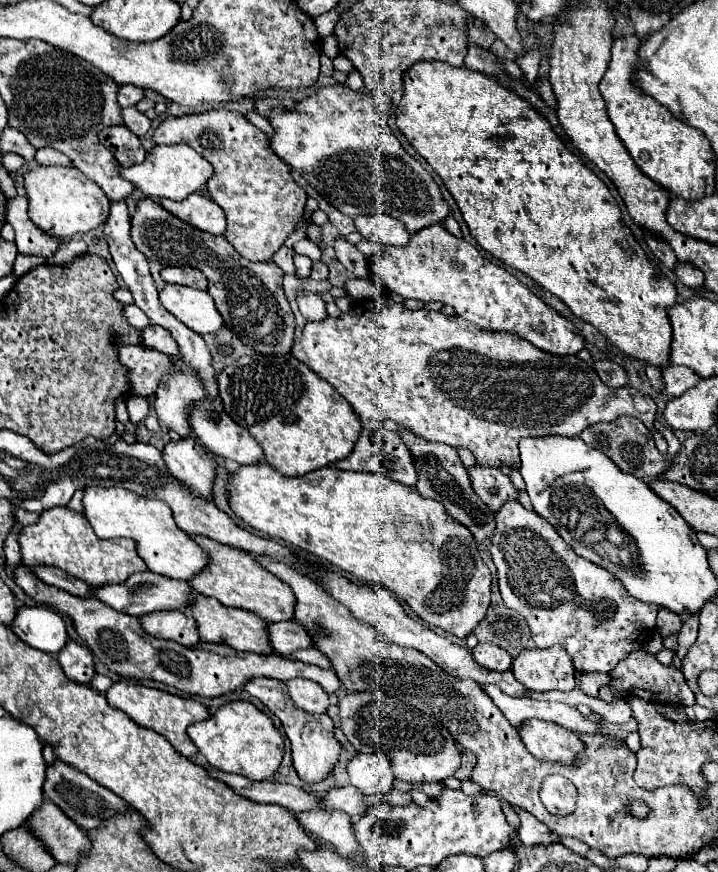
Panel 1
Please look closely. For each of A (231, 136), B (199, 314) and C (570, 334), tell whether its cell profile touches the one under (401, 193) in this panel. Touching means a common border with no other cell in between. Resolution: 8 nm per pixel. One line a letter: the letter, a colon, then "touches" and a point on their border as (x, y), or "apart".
A: touches (277, 155)
B: apart
C: touches (426, 226)

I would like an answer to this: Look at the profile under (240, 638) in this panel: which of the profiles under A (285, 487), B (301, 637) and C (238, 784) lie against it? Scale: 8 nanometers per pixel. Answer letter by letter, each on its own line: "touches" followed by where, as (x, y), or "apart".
A: apart
B: touches (269, 639)
C: apart

